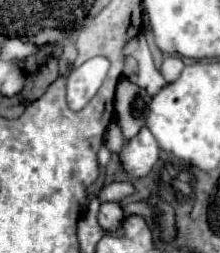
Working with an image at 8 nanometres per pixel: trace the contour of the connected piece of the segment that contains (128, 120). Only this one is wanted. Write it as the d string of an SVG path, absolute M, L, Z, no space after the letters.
M122 77L116 87L114 107L116 107L118 125L124 133L124 139L130 141L146 125L150 97L144 89L140 89L138 85L134 85L126 77Z

